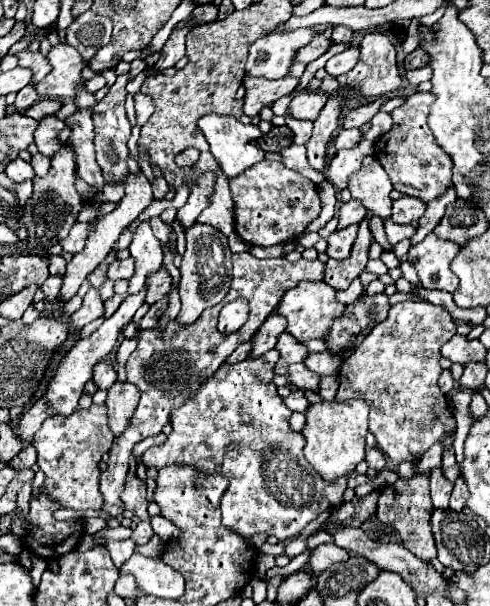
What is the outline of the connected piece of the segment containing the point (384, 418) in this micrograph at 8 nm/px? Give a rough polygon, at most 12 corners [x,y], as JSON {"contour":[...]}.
{"contour":[[397,302],[339,370],[337,400],[371,404],[369,432],[401,466],[455,416],[437,380],[457,324]]}

